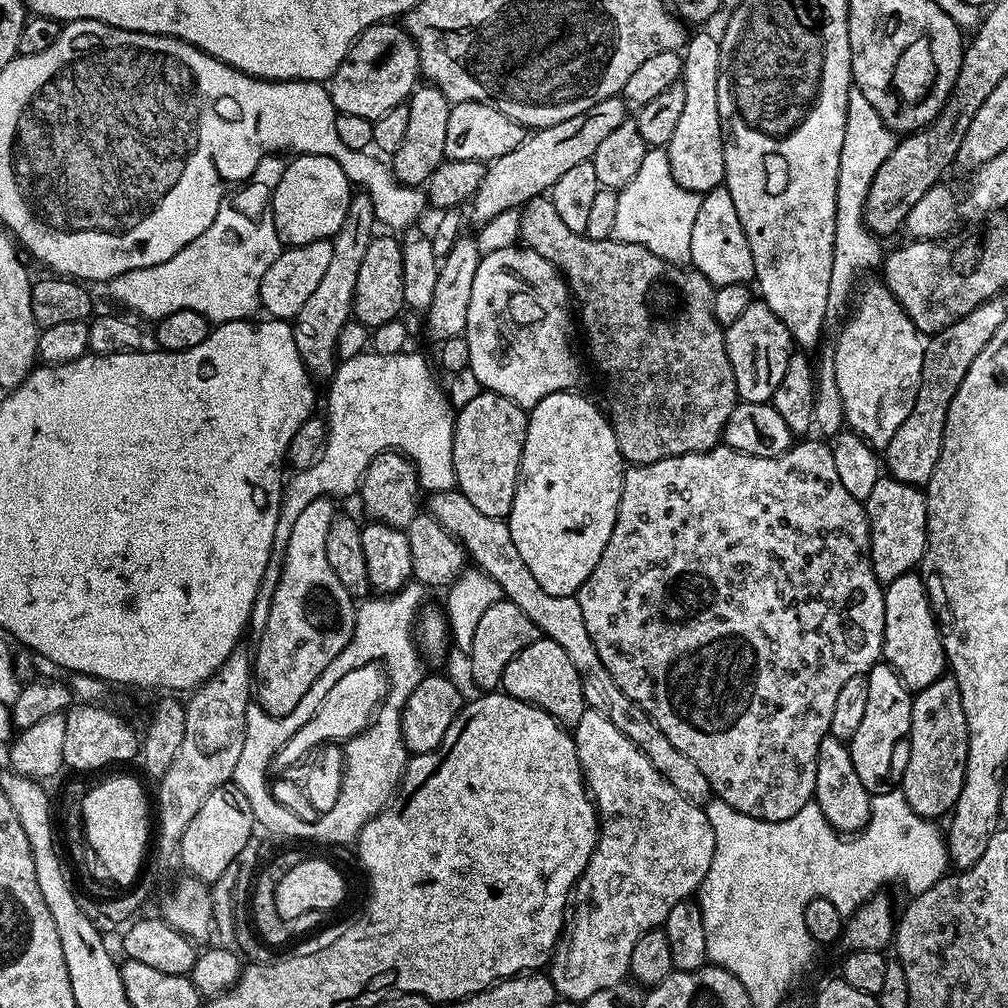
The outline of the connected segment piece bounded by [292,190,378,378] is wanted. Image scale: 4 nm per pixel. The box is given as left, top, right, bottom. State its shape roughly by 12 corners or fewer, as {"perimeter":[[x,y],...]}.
{"perimeter":[[357,191],[331,239],[322,282],[292,324],[311,375],[336,373],[358,266],[377,231]]}

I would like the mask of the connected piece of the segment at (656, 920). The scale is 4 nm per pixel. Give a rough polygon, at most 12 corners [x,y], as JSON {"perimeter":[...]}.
{"perimeter":[[606,714],[571,729],[600,833],[550,961],[629,975],[695,897],[714,830]]}

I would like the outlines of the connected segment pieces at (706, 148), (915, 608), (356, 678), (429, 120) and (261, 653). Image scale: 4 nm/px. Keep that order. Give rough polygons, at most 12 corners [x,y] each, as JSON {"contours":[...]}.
{"contours":[[[700,30],[682,49],[686,103],[668,143],[691,192],[724,183],[720,42]],[[915,571],[884,588],[883,659],[913,693],[946,672]],[[379,663],[345,674],[275,749],[288,768],[372,722],[388,693]],[[435,85],[407,101],[409,125],[392,153],[404,184],[425,185],[445,159],[449,101]],[[302,510],[254,651],[254,696],[291,717],[354,634],[326,555]]]}

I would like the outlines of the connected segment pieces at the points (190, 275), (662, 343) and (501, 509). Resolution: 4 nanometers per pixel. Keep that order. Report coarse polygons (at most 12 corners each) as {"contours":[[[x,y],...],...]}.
{"contours":[[[265,154],[174,258],[107,281],[129,313],[255,317],[282,251]],[[570,230],[564,277],[625,465],[708,452],[738,397],[714,286]],[[481,391],[455,413],[456,488],[482,514],[514,502],[528,412]]]}

